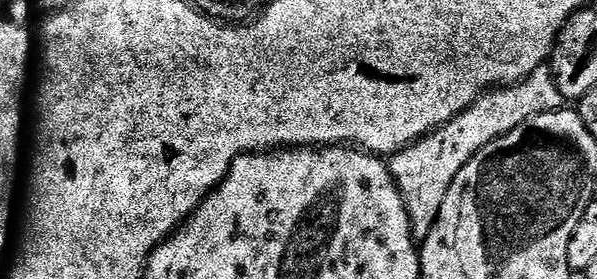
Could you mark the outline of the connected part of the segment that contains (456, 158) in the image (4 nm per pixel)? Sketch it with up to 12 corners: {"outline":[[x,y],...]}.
{"outline":[[549,67],[483,94],[388,167],[415,241],[456,174],[528,118],[563,107]]}

